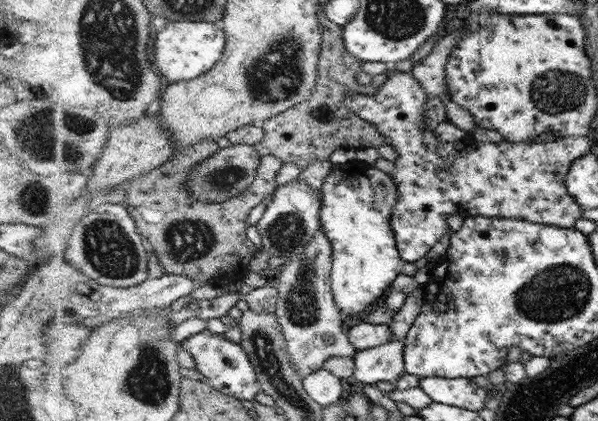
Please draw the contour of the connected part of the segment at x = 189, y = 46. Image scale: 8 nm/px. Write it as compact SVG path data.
M174 21L157 33L155 63L169 84L189 81L212 71L222 61L227 48L227 35L221 24L209 21Z

